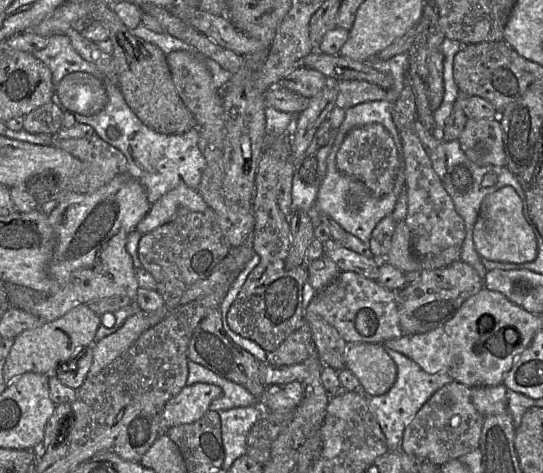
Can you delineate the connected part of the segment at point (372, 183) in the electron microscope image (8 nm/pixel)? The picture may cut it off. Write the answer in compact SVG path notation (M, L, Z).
M379 123L353 128L337 152L336 165L342 173L360 180L375 197L382 197L393 189L400 167L395 142L388 130Z

